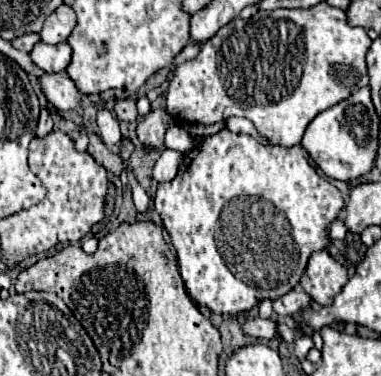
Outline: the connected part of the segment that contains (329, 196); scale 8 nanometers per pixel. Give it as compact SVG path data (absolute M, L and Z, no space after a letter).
M218 131L184 153L178 175L170 183L158 185L154 207L162 217L164 229L170 233L186 291L194 303L224 315L248 311L262 299L278 299L292 291L306 269L310 253L330 245L328 227L340 215L344 199L310 165L300 145L290 149L262 145L252 135Z

